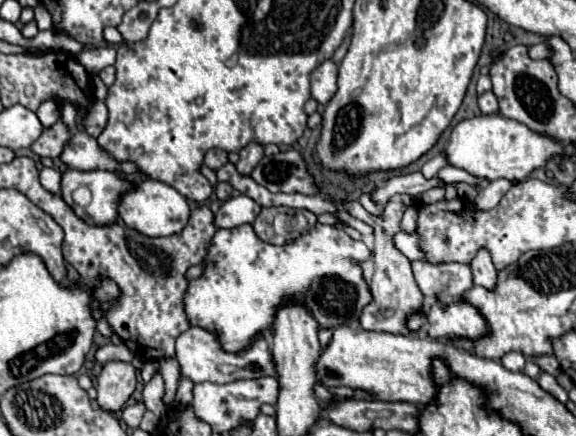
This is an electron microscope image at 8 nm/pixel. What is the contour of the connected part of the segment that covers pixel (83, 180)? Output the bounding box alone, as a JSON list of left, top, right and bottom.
[62,171,132,225]

